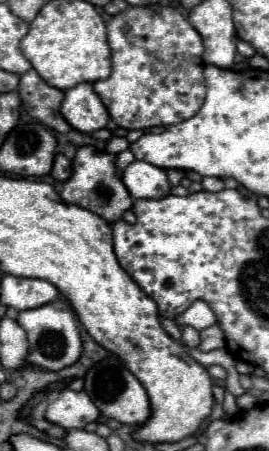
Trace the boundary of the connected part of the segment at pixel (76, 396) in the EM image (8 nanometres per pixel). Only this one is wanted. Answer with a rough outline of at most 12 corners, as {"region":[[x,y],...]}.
{"region":[[64,389],[46,421],[84,429],[100,411],[84,391]]}

